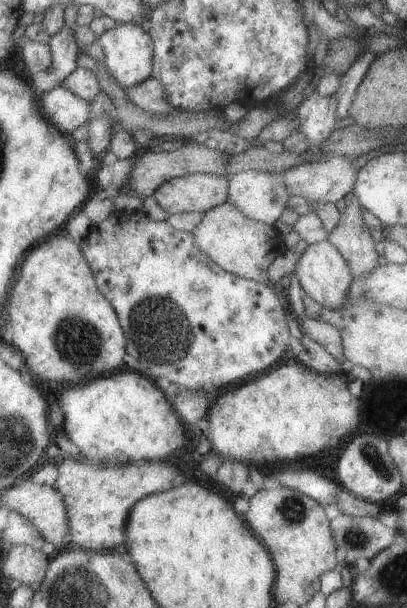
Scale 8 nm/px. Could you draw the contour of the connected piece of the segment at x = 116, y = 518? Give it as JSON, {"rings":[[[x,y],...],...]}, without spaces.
{"rings":[[[83,456],[58,460],[61,478],[53,486],[64,494],[72,541],[85,550],[110,552],[121,546],[127,540],[131,508],[145,496],[173,488],[180,479],[175,478],[177,468],[164,460],[105,466],[83,460]]]}

